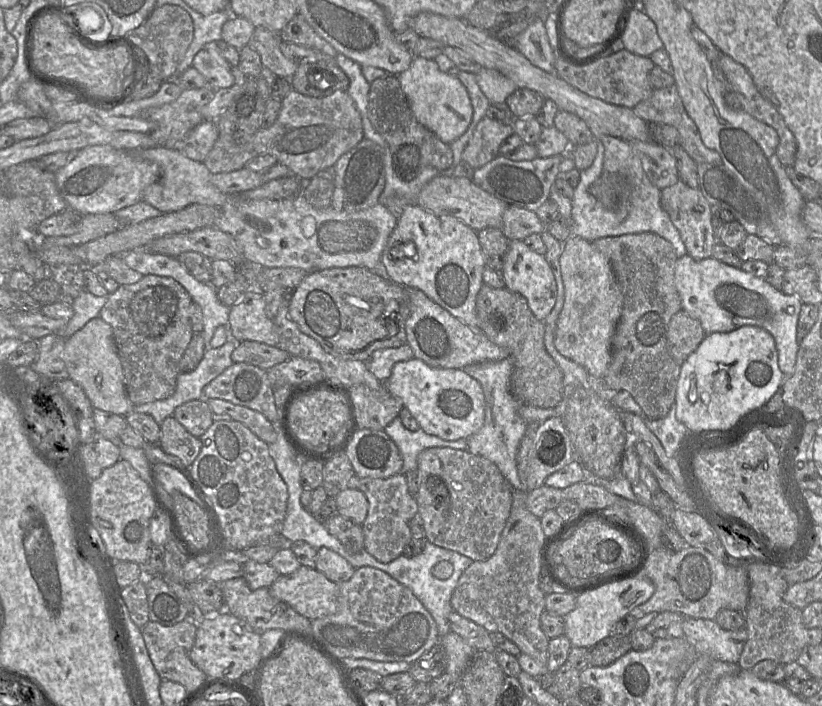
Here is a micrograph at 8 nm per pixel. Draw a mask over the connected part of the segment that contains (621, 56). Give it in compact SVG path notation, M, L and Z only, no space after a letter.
M625 48L585 66L572 65L556 55L554 66L556 74L571 86L618 106L634 108L654 90L649 82L649 74L655 66L651 58L633 54Z

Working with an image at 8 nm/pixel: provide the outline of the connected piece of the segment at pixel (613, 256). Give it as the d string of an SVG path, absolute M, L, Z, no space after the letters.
M652 232L600 238L592 244L609 259L623 295L611 361L602 379L612 392L629 392L648 418L663 418L675 400L681 365L672 358L667 344L670 320L682 309L674 280L676 252L669 241Z

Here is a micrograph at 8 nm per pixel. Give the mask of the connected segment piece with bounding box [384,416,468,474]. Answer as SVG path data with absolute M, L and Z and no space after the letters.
M399 416L393 419L384 428L384 431L400 451L403 460L401 473L404 474L417 469L417 457L420 452L427 448L449 447L468 451L466 439L446 441L437 436L427 434L421 428L416 431L410 431L404 427Z

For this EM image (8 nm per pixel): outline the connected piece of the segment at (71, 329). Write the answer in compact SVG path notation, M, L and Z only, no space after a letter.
M82 289L76 299L74 299L73 316L63 331L65 339L83 328L91 319L99 317L101 309L107 302L108 296L95 296L85 289Z

